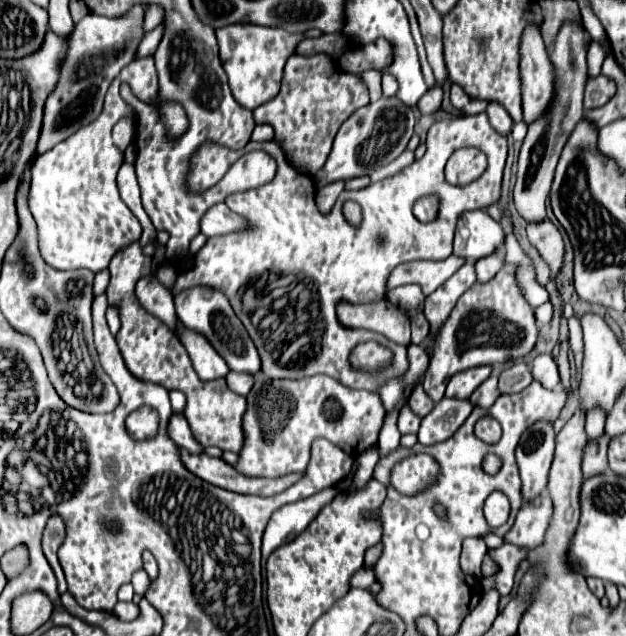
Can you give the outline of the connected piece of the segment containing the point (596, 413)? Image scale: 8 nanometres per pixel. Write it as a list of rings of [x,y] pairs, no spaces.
[[[594,407],[588,411],[588,417],[586,417],[588,439],[598,439],[604,433],[604,419],[606,419],[606,411],[602,407]]]

